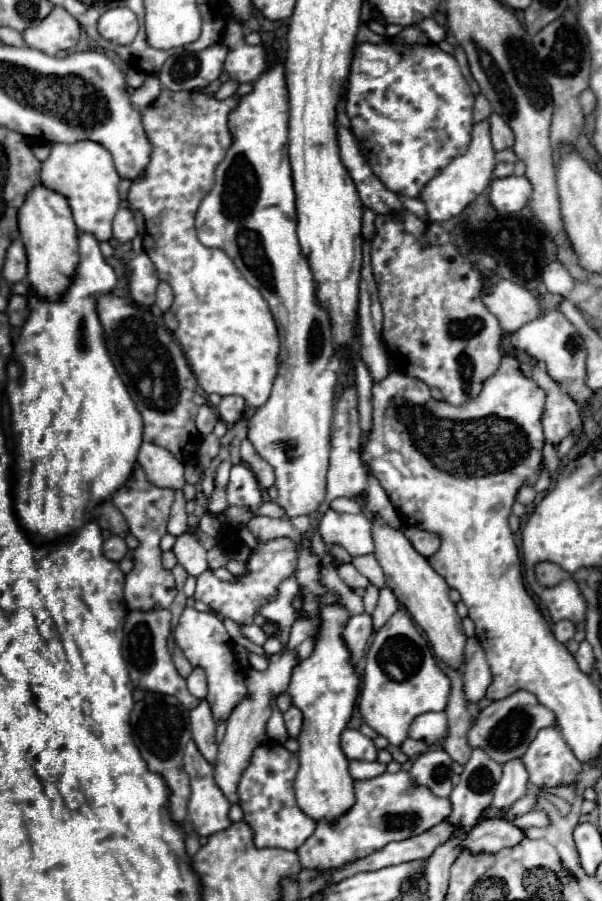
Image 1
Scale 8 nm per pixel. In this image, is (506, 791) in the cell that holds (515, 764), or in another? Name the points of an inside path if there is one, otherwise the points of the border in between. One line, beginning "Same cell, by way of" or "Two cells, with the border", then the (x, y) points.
Same cell, by way of (509, 769)

